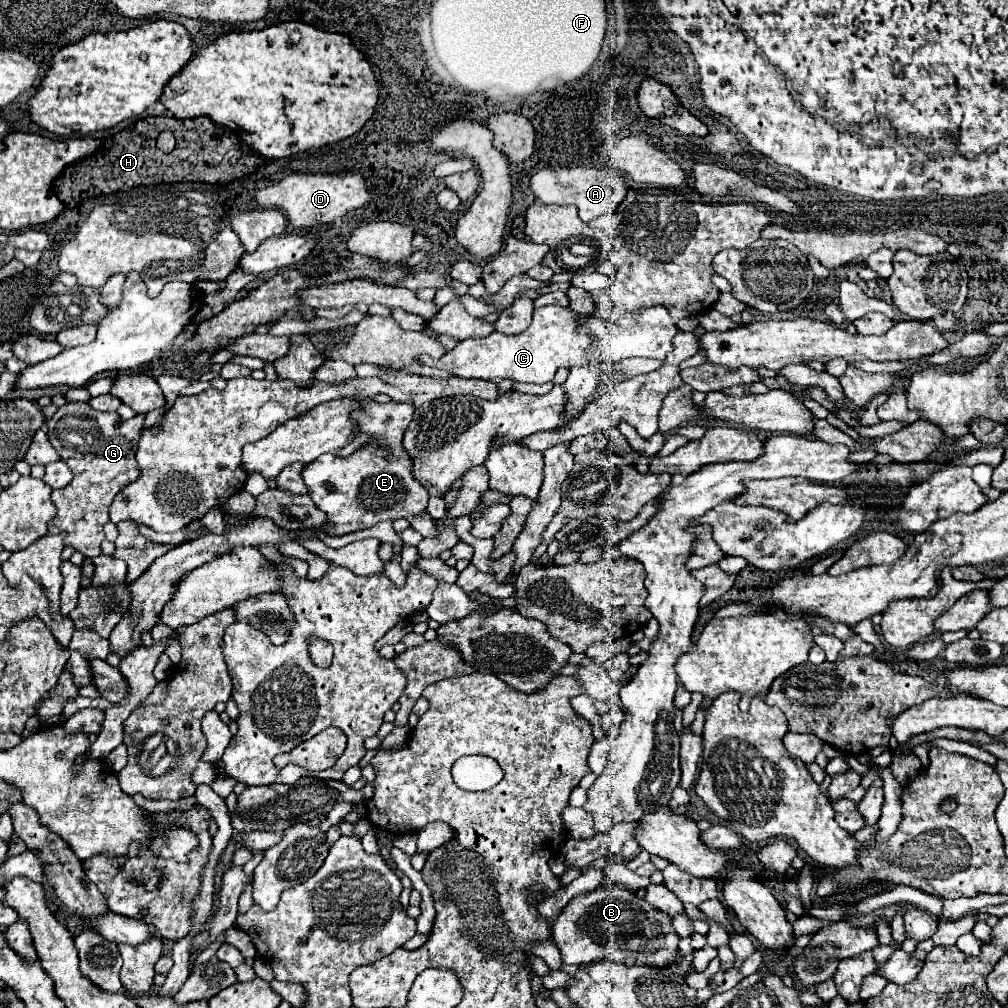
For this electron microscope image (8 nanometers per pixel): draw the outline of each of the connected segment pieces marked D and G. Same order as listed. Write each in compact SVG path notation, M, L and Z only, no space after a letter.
M293 173L283 177L279 183L269 185L255 195L261 207L275 207L283 211L291 225L297 229L311 229L317 225L333 223L337 217L343 217L351 209L359 209L369 199L369 191L361 173L345 173L345 175L307 175Z
M67 403L57 409L57 413L47 421L47 435L55 451L73 471L73 481L65 489L53 491L53 505L57 507L55 517L49 523L49 533L65 533L65 545L81 551L85 557L97 557L101 553L101 543L105 539L103 525L109 521L109 505L115 495L129 483L139 477L139 467L135 461L135 451L139 443L139 435L143 431L143 415L135 415L133 419L123 421L117 413L101 413L91 409L87 403Z

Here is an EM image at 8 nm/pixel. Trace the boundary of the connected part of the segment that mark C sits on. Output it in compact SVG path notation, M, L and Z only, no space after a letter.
M661 305L643 309L639 319L623 317L621 321L603 321L597 317L587 317L579 321L579 317L567 307L537 307L533 313L533 323L525 333L505 335L491 333L487 337L475 337L461 341L453 351L447 351L439 361L431 357L421 357L421 363L435 365L437 369L447 369L457 377L467 379L485 379L485 381L503 381L513 379L521 383L549 383L559 367L583 367L587 363L619 363L627 357L653 357L665 359L665 355L673 349L671 339L675 337L677 327L669 315L669 311Z

